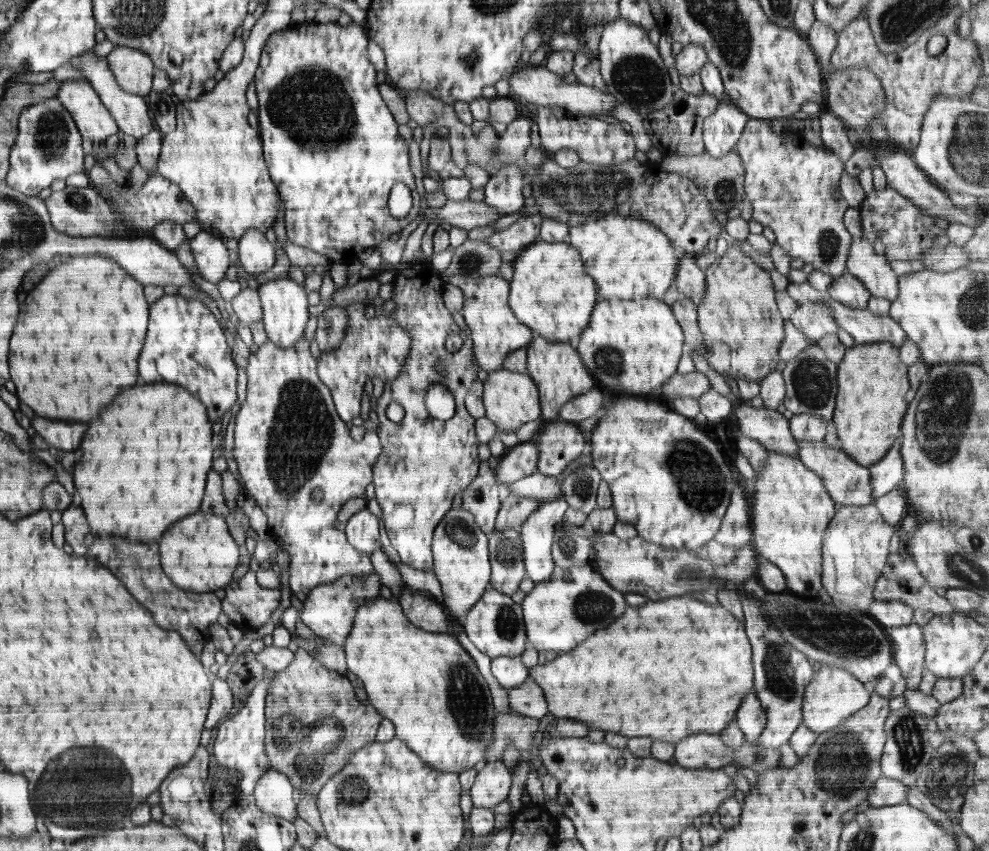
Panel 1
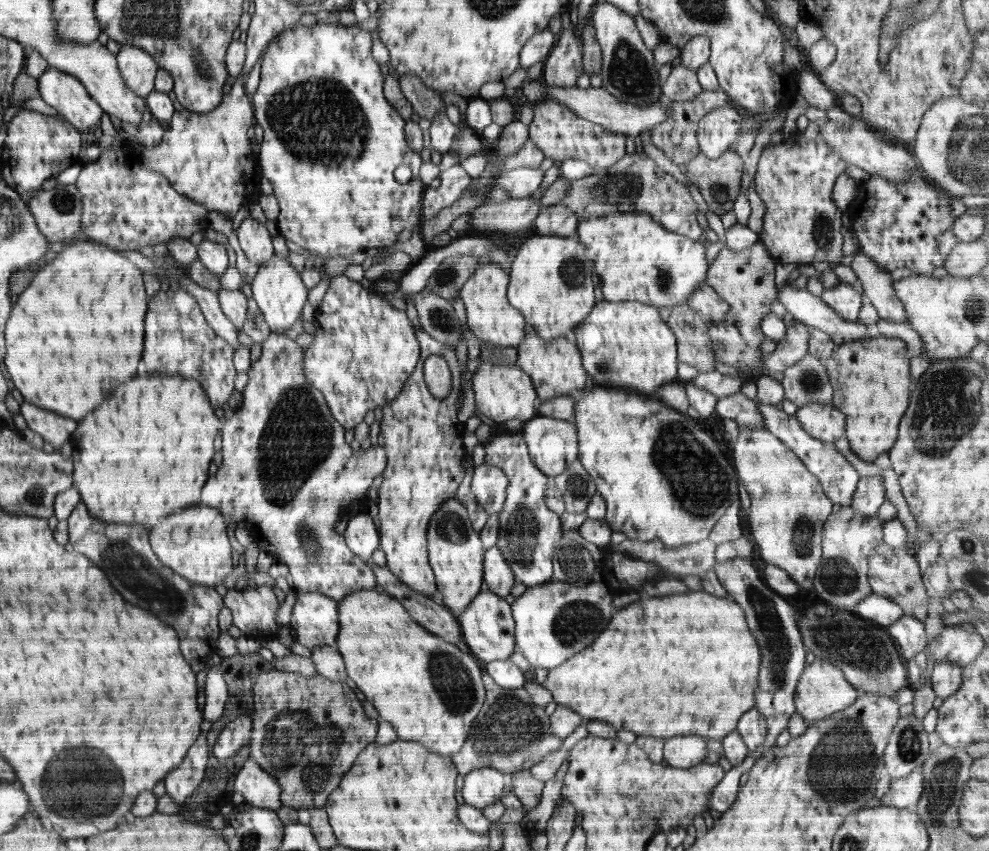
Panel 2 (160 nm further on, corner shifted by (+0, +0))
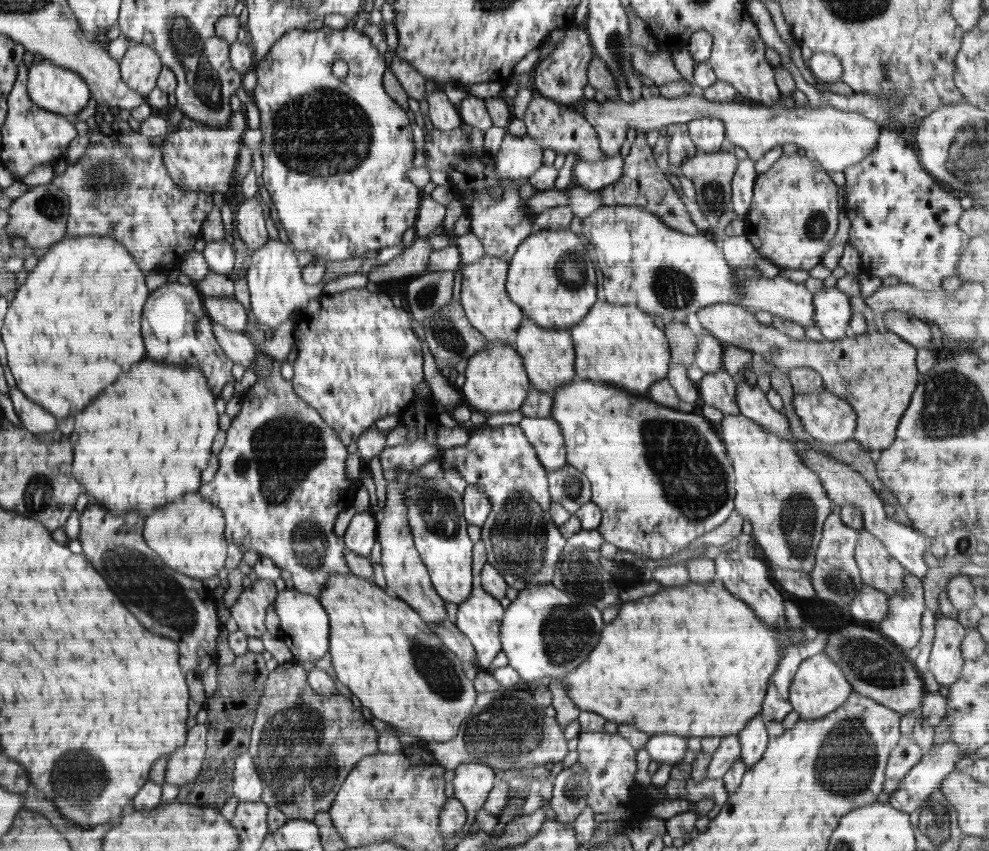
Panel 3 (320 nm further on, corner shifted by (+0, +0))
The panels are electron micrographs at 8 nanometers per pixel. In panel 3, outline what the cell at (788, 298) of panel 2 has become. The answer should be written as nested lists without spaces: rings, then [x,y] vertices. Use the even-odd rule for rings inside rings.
[[[618,205],[600,206],[591,215],[582,219],[584,234],[591,246],[596,248],[596,270],[600,270],[600,290],[602,302],[614,305],[634,304],[650,316],[660,316],[665,323],[687,323],[691,316],[712,304],[731,303],[741,305],[749,311],[766,311],[782,319],[796,322],[806,328],[814,326],[814,294],[804,283],[796,283],[781,278],[759,278],[738,282],[732,268],[726,263],[720,244],[707,233],[690,236],[666,226],[655,214],[642,207]]]

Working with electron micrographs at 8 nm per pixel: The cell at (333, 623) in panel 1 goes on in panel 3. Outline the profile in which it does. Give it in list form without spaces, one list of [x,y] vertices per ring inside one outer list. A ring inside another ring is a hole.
[[[286,588],[276,595],[273,604],[280,618],[280,631],[277,634],[292,652],[293,660],[315,662],[329,652],[329,618],[318,597]]]

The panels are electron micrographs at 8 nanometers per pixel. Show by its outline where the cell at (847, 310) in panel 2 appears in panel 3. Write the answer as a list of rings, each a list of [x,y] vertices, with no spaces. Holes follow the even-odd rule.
[[[826,288],[814,294],[814,327],[820,329],[820,333],[826,341],[837,341],[846,336],[846,330],[850,326],[851,316],[853,314],[852,304],[849,301],[850,297],[844,292],[838,291],[836,288]]]

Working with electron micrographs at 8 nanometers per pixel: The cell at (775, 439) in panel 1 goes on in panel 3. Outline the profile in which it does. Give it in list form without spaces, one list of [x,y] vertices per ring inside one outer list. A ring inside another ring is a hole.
[[[723,369],[706,374],[698,383],[698,388],[704,404],[718,408],[724,415],[741,414],[737,405],[736,384]]]

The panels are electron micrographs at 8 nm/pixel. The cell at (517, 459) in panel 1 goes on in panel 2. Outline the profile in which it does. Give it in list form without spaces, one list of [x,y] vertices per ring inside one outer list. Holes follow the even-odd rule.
[[[485,463],[474,466],[471,491],[475,501],[483,506],[489,515],[498,513],[504,506],[507,486],[508,479],[501,468]]]

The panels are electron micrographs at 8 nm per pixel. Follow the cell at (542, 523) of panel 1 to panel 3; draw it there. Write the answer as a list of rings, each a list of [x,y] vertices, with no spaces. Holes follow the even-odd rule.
[[[519,424],[484,426],[470,433],[466,444],[443,451],[440,462],[443,471],[456,468],[467,484],[479,484],[485,490],[491,509],[486,523],[481,527],[481,541],[486,548],[487,562],[501,573],[506,584],[518,591],[535,585],[550,584],[567,539],[562,536],[551,518],[549,510],[552,500],[549,495],[547,471],[539,461],[534,447],[524,436],[521,426]]]

